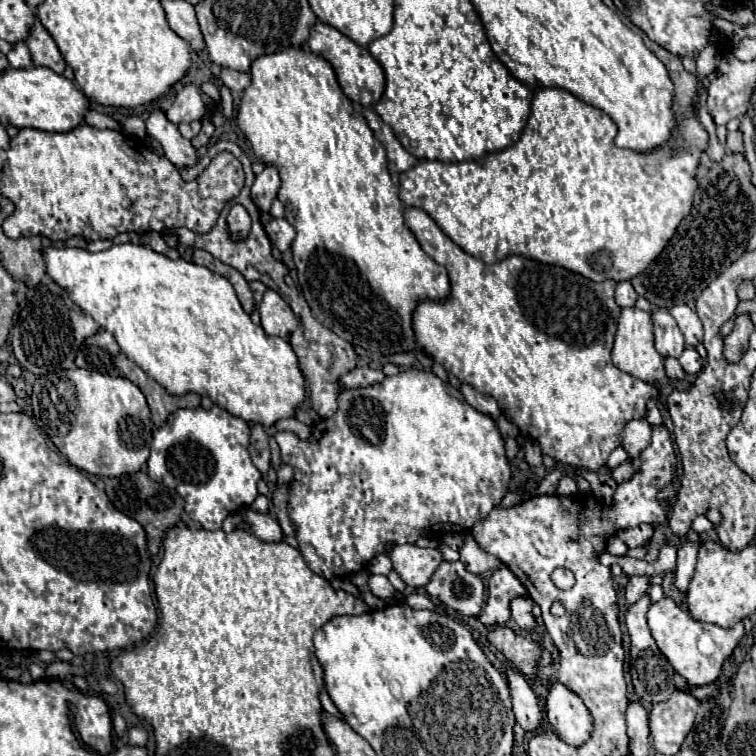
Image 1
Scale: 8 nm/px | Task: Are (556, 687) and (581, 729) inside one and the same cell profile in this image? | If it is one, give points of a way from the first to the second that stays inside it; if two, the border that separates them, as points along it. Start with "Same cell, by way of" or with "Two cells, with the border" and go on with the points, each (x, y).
Same cell, by way of (571, 716)

